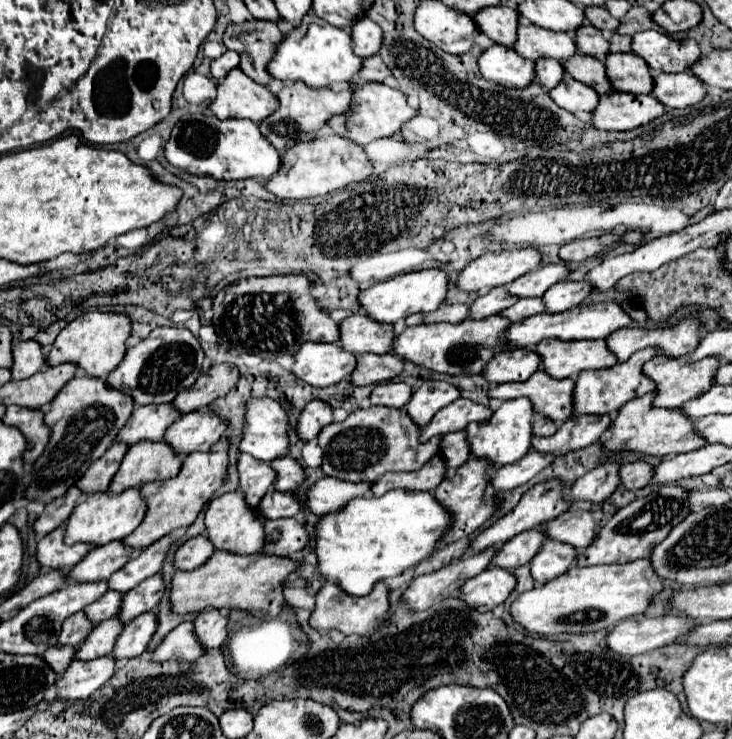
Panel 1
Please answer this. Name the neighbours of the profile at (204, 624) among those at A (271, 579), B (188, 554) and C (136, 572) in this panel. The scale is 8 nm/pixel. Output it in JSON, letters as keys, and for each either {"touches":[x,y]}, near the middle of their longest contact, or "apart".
{"A":{"touches":[212,609]},"B":"apart","C":"apart"}

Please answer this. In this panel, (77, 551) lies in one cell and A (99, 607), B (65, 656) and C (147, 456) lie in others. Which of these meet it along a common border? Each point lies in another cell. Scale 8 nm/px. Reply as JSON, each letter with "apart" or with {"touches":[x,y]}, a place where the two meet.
{"A":"apart","B":"apart","C":"apart"}

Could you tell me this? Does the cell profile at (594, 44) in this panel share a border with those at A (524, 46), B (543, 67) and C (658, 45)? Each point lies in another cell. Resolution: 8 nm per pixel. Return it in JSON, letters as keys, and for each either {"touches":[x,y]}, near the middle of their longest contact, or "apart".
{"A":{"touches":[575,43]},"B":"apart","C":"apart"}

